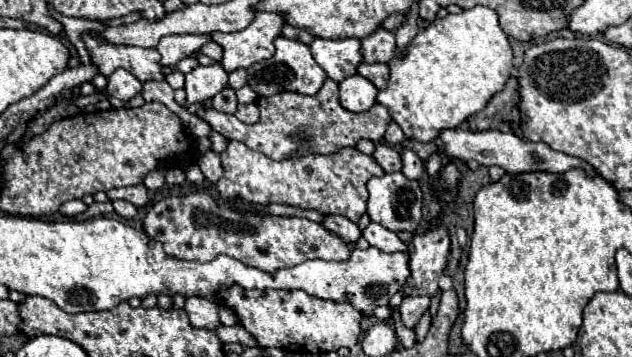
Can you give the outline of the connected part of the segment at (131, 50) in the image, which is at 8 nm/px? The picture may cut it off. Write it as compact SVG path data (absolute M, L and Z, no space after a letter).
M83 34L83 42L91 54L91 60L99 66L103 76L111 76L117 68L125 68L141 82L165 80L161 56L155 48L139 46L111 46Z

